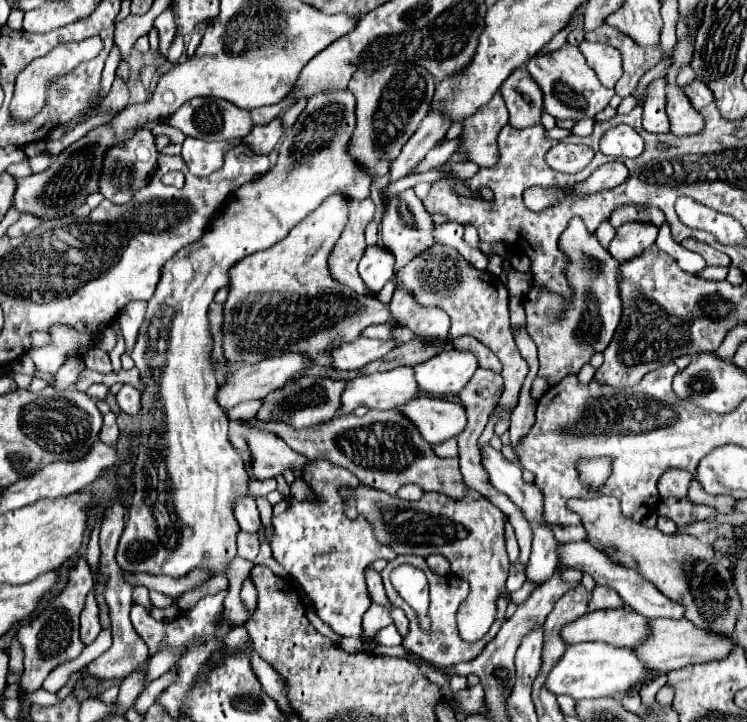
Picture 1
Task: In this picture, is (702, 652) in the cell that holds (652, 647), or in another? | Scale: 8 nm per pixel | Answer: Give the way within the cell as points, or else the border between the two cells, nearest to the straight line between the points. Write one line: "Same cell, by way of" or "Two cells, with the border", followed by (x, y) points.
Same cell, by way of (677, 648)

